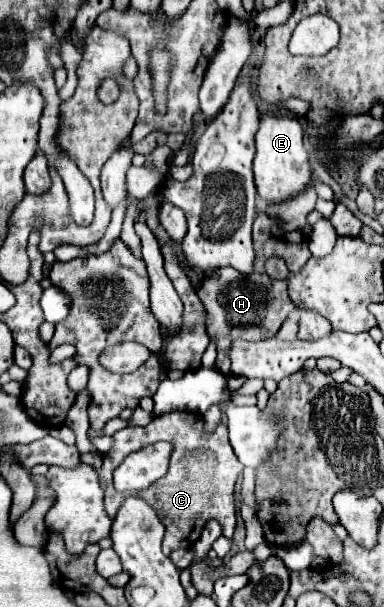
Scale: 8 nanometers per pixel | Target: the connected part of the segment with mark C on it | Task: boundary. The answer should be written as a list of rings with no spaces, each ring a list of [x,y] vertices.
[[[173,411],[161,417],[155,417],[147,427],[127,427],[113,435],[113,447],[103,455],[103,465],[97,469],[101,481],[105,481],[105,509],[113,519],[123,495],[117,495],[111,475],[113,469],[131,453],[143,445],[151,445],[157,441],[169,441],[173,447],[169,459],[167,477],[159,479],[155,485],[143,491],[147,503],[161,515],[161,521],[167,525],[163,539],[163,553],[169,555],[179,547],[191,547],[203,531],[203,525],[209,519],[217,519],[223,525],[223,535],[231,537],[235,531],[235,503],[233,503],[233,487],[237,475],[243,471],[243,465],[237,461],[229,439],[227,427],[219,425],[213,435],[203,433],[203,417],[187,411]]]

